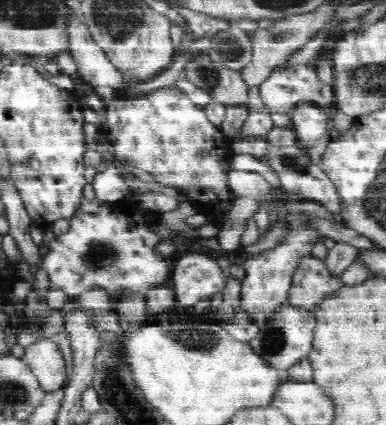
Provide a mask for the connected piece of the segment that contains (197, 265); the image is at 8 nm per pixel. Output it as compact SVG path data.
M189 253L178 260L169 277L178 306L193 308L198 301L210 299L225 286L225 276L215 258L211 253Z

